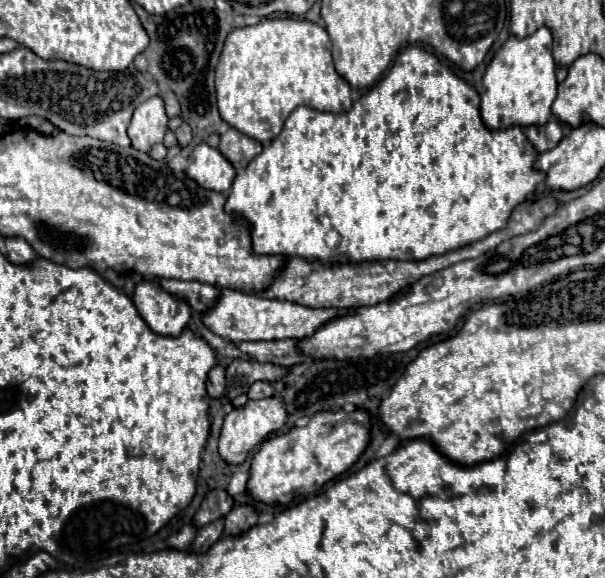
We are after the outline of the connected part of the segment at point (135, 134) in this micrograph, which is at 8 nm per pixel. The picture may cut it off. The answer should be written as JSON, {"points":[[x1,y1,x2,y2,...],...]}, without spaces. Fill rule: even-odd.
{"points":[[150,98,134,110,132,122,128,126,128,136,132,148,140,152,150,152,154,144,160,144,168,132,168,116,162,98]]}

